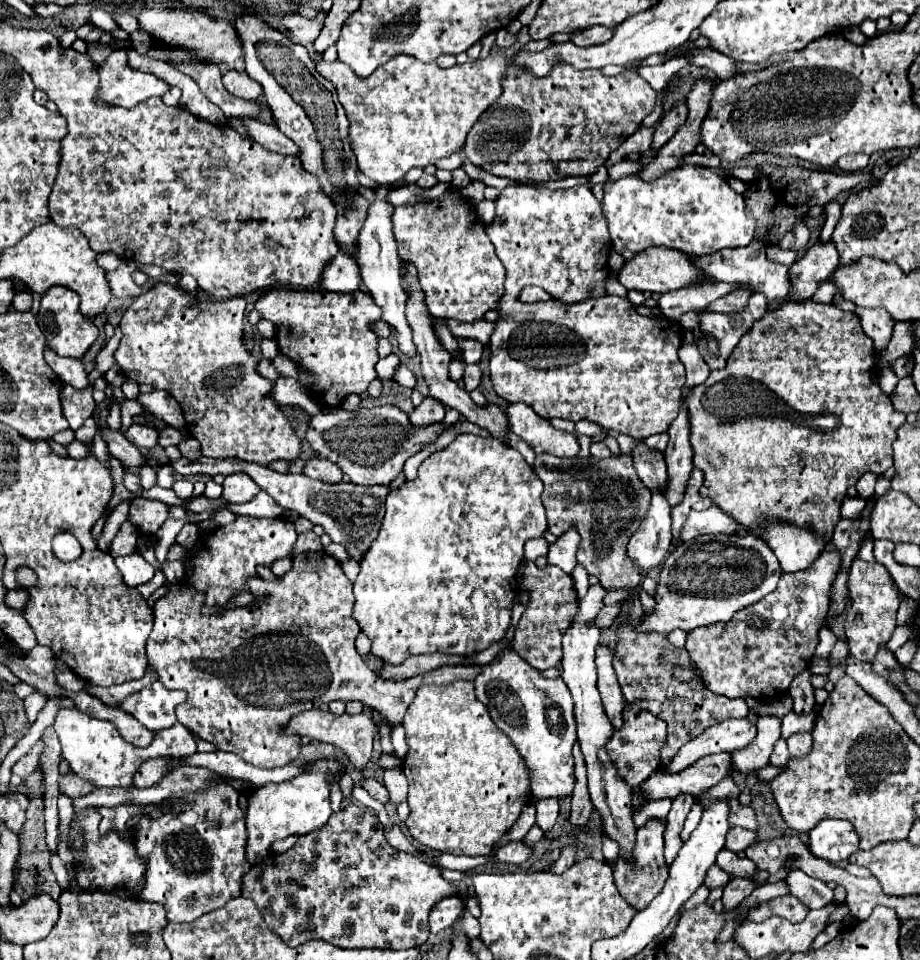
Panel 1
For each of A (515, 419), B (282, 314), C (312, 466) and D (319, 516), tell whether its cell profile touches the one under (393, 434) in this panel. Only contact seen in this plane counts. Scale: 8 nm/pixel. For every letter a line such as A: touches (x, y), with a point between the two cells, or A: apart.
A: apart
B: touches (331, 408)
C: touches (333, 463)
D: touches (369, 485)

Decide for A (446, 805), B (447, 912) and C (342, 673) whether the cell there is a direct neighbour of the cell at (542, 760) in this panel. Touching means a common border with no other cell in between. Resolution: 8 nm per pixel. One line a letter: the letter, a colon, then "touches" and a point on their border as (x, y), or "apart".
A: touches (507, 737)
B: apart
C: touches (478, 674)

